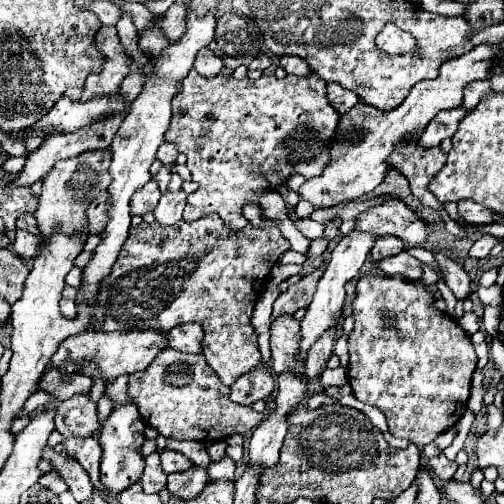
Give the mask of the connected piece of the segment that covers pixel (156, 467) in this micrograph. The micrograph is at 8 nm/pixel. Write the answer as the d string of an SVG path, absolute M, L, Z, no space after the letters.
M156 453L144 457L144 473L142 473L142 487L146 489L146 493L154 493L154 491L160 491L164 485L166 485L166 473L162 471L160 467L160 457Z

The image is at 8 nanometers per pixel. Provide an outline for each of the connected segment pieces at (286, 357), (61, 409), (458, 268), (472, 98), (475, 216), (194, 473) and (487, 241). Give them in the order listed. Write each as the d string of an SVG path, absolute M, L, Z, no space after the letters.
M278 315L270 323L270 349L272 349L272 373L284 373L296 369L304 373L304 365L294 363L294 353L298 351L298 321L294 315Z
M76 395L68 401L62 401L58 403L54 423L62 437L88 437L100 425L96 403L92 403L88 395Z
M434 253L434 257L436 257L440 273L444 275L446 285L452 289L456 299L466 299L470 293L470 277L464 271L464 267L458 261L446 257L444 253Z
M472 81L472 83L464 89L464 103L462 103L462 107L464 107L466 111L472 111L472 109L478 105L482 93L492 93L490 83L488 83L488 81Z
M470 199L458 201L456 205L458 205L458 213L462 215L464 221L468 221L468 223L492 223L492 211L490 209L482 207Z
M192 465L190 469L186 469L182 473L170 473L168 489L170 489L170 495L194 497L204 489L206 481L208 481L206 469L202 469L200 465Z
M484 235L484 237L480 237L480 239L472 245L472 249L470 249L468 255L474 257L474 259L484 259L484 257L488 257L490 249L492 249L496 243L498 243L496 237L492 237L492 235Z

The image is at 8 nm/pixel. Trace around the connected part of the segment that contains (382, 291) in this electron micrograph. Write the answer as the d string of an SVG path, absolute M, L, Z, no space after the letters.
M362 275L356 283L356 299L352 303L352 309L354 309L354 331L350 333L350 339L348 339L348 349L350 349L350 365L348 365L348 383L356 395L358 401L362 403L368 403L368 405L374 405L378 407L384 415L386 415L386 421L388 421L388 429L392 433L392 437L400 437L400 439L408 439L412 443L416 443L418 447L424 447L428 443L432 443L442 431L454 427L458 423L458 419L464 415L466 411L466 401L470 397L470 379L472 379L472 373L476 369L476 351L474 351L474 345L470 341L470 335L452 319L448 317L446 313L434 309L434 303L436 297L434 293L422 285L422 283L416 283L416 281L406 281L404 277L372 277L372 275Z

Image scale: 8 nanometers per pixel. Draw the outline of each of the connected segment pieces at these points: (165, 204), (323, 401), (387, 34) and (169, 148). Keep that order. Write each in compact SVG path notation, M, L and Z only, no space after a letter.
M166 193L160 197L156 209L154 209L154 217L160 225L174 225L176 221L182 219L182 211L186 205L186 193Z
M320 392L311 396L311 398L308 400L307 406L309 409L316 409L318 407L321 407L322 405L333 405L336 403L337 401L335 399L332 399L325 393Z
M390 23L382 29L382 33L378 35L378 47L386 47L388 53L392 53L392 51L416 53L416 49L418 49L414 37L408 31L402 31L400 27L396 27L394 23Z
M164 143L160 149L158 149L158 153L156 153L156 159L160 159L166 167L170 165L170 163L174 163L176 161L176 155L178 155L178 147L174 145L174 143Z

